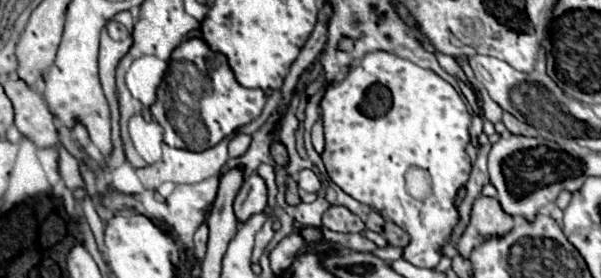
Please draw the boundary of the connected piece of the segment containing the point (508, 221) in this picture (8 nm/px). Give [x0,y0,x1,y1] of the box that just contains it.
[455,197,513,259]

